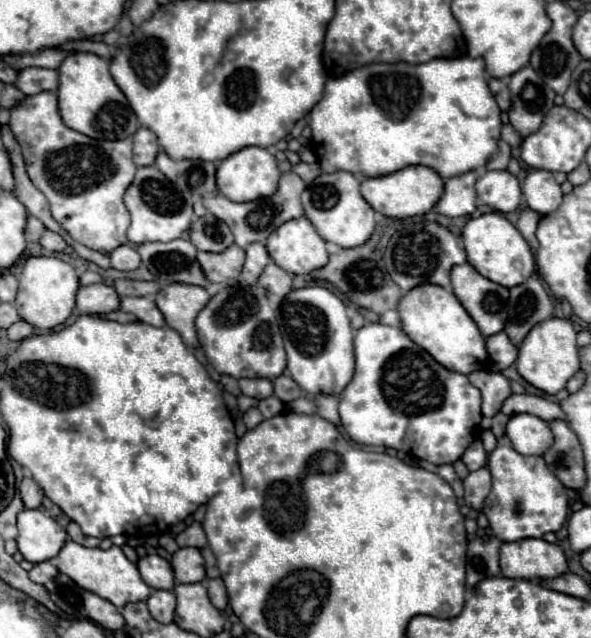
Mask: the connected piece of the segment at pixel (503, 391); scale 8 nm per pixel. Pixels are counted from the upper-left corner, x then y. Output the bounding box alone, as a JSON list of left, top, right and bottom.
[469,370,513,418]

